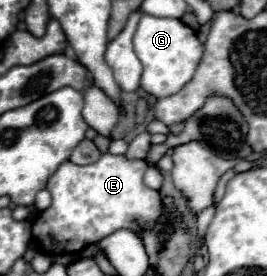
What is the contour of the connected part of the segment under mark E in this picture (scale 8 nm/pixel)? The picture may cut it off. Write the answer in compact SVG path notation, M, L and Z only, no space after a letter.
M106 152L98 162L88 164L88 166L78 166L70 160L62 162L62 166L52 174L52 178L48 182L48 192L52 194L52 204L44 212L40 212L40 216L32 224L32 234L38 240L38 244L42 246L42 250L48 254L80 252L86 246L100 242L102 238L110 236L112 232L116 232L120 228L128 228L132 232L142 234L144 232L142 224L144 224L146 230L152 230L162 214L162 196L158 190L152 190L142 182L146 168L148 168L146 160L130 160L124 154L116 156L110 152Z

